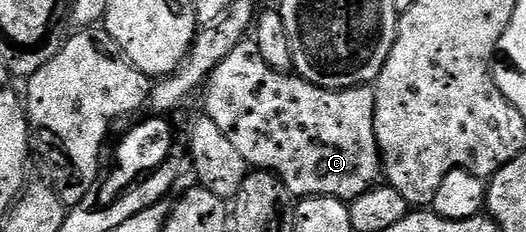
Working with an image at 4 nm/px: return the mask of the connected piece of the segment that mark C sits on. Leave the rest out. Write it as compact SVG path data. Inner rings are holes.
M246 38L212 71L206 81L207 88L203 109L206 115L230 138L249 169L277 176L289 196L329 196L351 202L377 187L382 165L374 130L376 93L371 87L319 88L301 76L271 68L261 58L255 39Z

